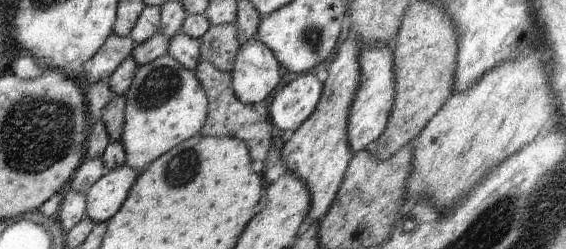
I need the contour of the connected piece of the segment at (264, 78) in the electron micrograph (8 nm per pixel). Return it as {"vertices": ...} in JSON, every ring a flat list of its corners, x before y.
{"vertices":[[257,37,240,45,232,74,235,96,246,105,263,103,285,73,273,50]]}

